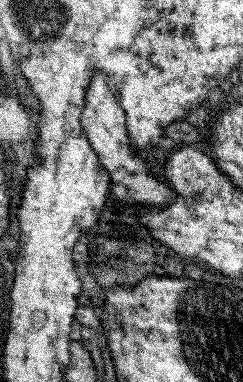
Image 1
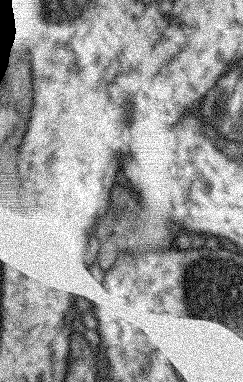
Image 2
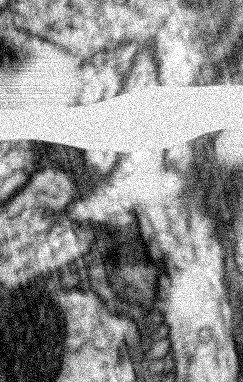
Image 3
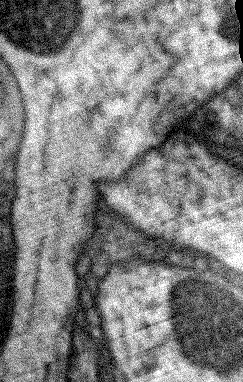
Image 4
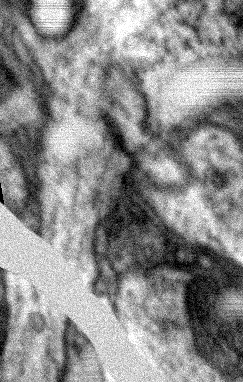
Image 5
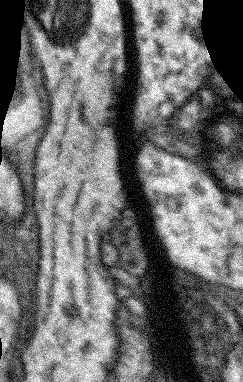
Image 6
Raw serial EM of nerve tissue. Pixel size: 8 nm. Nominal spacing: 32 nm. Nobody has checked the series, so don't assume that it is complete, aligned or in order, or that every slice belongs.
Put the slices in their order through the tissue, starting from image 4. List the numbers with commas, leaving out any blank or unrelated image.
4, 2, 6, 5, 1, 3

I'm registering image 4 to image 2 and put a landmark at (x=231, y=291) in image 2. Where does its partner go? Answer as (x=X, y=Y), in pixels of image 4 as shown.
(x=213, y=320)

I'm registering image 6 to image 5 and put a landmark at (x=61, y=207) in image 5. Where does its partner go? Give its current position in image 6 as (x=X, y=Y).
(x=60, y=221)

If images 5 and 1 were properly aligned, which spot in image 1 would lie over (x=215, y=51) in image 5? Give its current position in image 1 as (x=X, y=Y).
(x=204, y=60)

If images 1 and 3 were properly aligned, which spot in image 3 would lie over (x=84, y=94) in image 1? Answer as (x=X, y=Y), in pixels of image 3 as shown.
(x=157, y=68)

